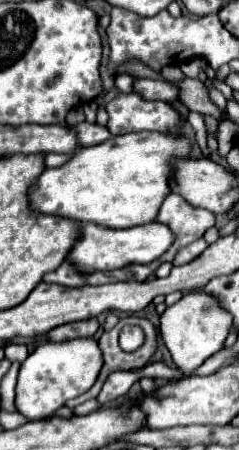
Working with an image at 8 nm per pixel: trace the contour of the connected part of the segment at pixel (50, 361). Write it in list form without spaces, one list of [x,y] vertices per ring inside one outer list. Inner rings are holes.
[[[72,339],[64,343],[42,343],[20,367],[18,385],[16,385],[16,411],[22,413],[28,421],[38,421],[54,415],[66,401],[86,393],[100,369],[102,353],[96,339]]]

